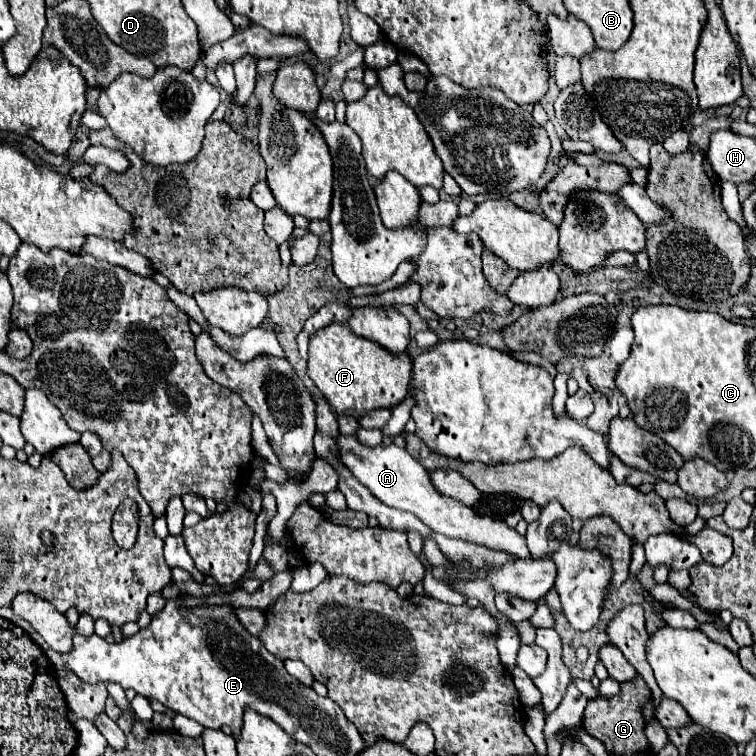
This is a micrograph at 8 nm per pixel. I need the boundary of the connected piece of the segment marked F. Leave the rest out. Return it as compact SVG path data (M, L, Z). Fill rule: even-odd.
M330 323L310 337L308 377L338 415L364 417L374 409L394 409L408 395L412 361L408 355L388 355L376 343L358 339L346 323Z

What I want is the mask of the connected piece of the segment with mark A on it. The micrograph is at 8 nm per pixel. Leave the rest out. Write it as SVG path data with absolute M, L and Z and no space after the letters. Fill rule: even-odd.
M344 433L336 435L336 447L338 447L340 461L384 505L416 515L434 533L440 533L444 537L456 537L456 539L482 543L490 549L508 551L520 559L530 557L530 553L526 551L526 541L522 535L516 533L516 529L512 529L504 521L498 521L492 517L478 517L464 503L458 503L456 499L446 499L444 495L438 495L438 491L430 483L430 473L416 459L412 459L406 449L400 449L396 445L368 447L368 445L360 443L358 437L344 435Z

